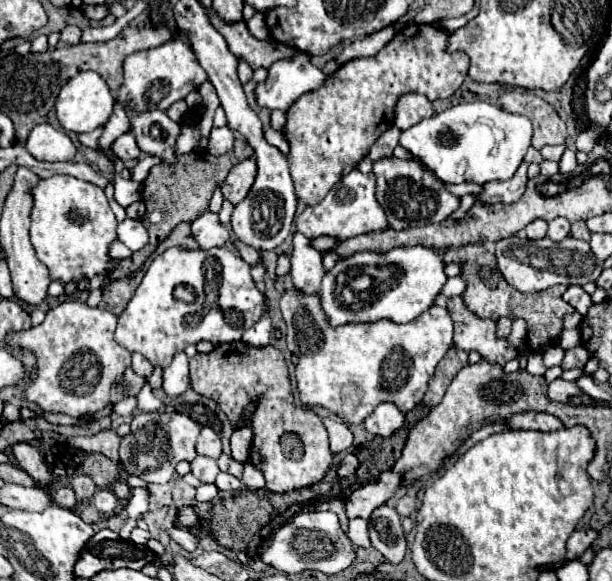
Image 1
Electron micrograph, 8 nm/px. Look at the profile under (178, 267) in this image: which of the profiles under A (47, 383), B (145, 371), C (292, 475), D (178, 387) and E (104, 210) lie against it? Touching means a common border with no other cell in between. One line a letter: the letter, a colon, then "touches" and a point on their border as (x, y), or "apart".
A: touches (116, 340)
B: touches (145, 357)
C: touches (227, 342)
D: touches (172, 358)
E: apart

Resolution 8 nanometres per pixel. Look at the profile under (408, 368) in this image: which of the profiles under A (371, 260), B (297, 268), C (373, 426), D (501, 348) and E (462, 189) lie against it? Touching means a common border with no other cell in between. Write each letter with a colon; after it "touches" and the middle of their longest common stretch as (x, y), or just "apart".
A: touches (367, 322)
B: touches (305, 293)
C: touches (385, 402)
D: touches (452, 324)
E: apart

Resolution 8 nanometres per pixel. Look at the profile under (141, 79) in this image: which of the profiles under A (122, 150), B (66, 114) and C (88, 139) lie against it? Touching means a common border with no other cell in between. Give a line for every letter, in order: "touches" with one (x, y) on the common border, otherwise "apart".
A: touches (118, 137)
B: touches (112, 109)
C: touches (99, 138)

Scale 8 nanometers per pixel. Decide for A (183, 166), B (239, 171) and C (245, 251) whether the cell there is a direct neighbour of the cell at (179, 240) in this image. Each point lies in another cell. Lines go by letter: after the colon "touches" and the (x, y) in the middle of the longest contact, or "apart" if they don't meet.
A: touches (170, 232)
B: apart
C: apart

